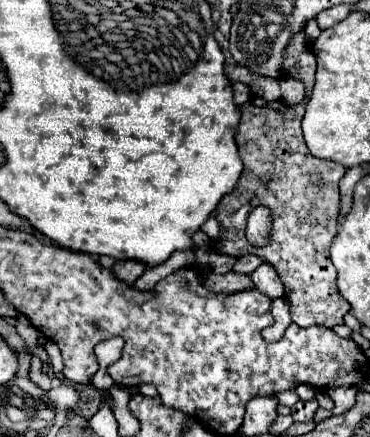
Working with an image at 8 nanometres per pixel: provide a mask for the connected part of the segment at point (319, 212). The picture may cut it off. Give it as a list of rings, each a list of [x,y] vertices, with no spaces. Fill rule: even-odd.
[[[247,103],[241,105],[241,123],[235,133],[235,141],[239,147],[239,155],[243,161],[243,173],[237,181],[237,187],[227,193],[219,205],[217,205],[217,219],[221,221],[223,233],[217,243],[217,247],[227,253],[227,255],[259,255],[265,263],[273,265],[279,273],[279,277],[285,283],[285,297],[291,305],[291,317],[299,327],[311,327],[311,325],[321,325],[321,327],[335,327],[343,323],[343,317],[349,313],[349,303],[339,295],[337,285],[335,285],[335,267],[329,257],[329,247],[333,237],[337,235],[337,223],[339,223],[339,181],[345,175],[345,167],[319,159],[307,151],[307,143],[301,135],[301,115],[299,111],[303,109],[303,103],[297,107],[287,107],[287,105],[255,105],[259,109],[253,115],[247,115]],[[267,205],[273,213],[273,237],[267,247],[253,247],[245,239],[245,225],[249,213],[259,207]]]

